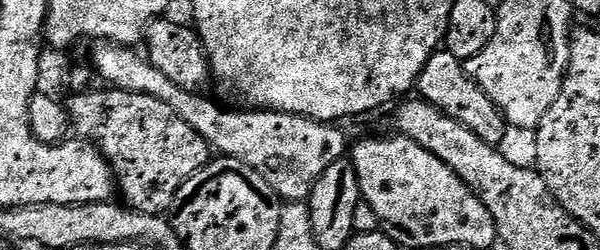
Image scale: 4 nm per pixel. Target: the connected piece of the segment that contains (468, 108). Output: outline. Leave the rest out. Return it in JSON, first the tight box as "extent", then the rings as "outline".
{"extent":[417,49,509,147],"outline":[[[440,49],[429,57],[425,69],[419,74],[417,95],[441,109],[444,115],[453,117],[453,121],[461,121],[465,129],[477,133],[477,137],[481,137],[481,141],[485,141],[490,147],[499,147],[507,131],[509,132],[508,121],[497,109],[497,105],[493,105],[487,94],[467,76],[464,60],[453,57],[453,53],[446,49]]]}

